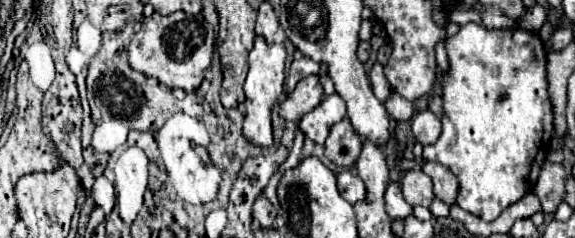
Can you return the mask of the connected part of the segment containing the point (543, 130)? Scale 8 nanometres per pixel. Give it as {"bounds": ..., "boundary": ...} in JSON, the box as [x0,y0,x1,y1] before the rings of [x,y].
{"bounds":[424,22,552,222],"boundary":[[[468,22],[466,26],[460,28],[460,32],[456,36],[450,36],[444,40],[448,58],[450,58],[450,72],[444,74],[444,114],[442,114],[442,134],[438,138],[436,144],[432,146],[424,146],[424,158],[426,160],[434,160],[440,162],[444,166],[448,166],[458,182],[460,182],[460,192],[456,198],[456,204],[464,210],[468,210],[470,214],[490,222],[496,220],[500,216],[500,212],[504,208],[508,208],[510,204],[518,202],[526,192],[530,192],[538,180],[538,172],[546,160],[546,154],[550,150],[550,140],[552,140],[552,104],[548,98],[548,84],[546,84],[546,52],[544,52],[544,44],[540,40],[538,34],[526,32],[526,30],[488,30],[484,26],[478,26],[474,22]]]}

